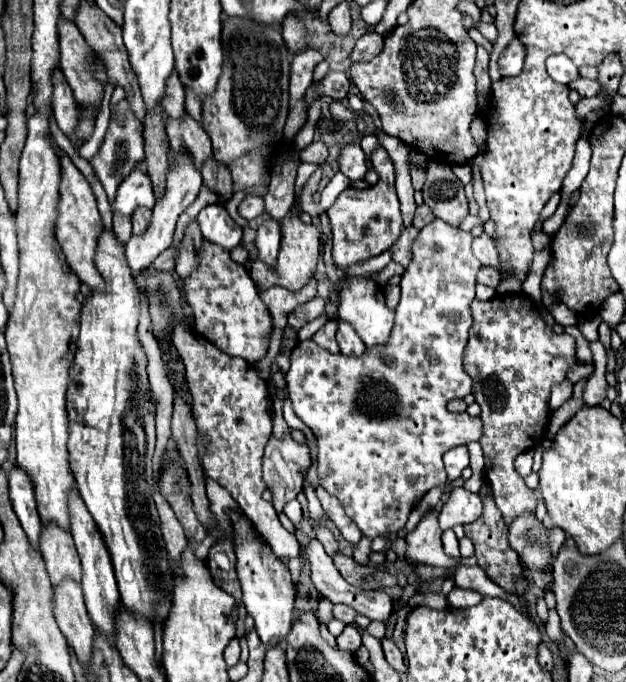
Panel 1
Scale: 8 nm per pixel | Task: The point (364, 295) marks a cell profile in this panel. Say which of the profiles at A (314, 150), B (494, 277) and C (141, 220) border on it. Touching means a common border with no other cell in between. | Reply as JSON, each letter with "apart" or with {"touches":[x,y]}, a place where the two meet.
{"A":"apart","B":"apart","C":"apart"}

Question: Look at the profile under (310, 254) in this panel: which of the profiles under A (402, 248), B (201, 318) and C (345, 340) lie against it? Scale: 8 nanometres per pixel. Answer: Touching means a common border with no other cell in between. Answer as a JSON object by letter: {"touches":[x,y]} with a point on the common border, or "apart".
{"A":"apart","B":{"touches":[252,280]},"C":"apart"}

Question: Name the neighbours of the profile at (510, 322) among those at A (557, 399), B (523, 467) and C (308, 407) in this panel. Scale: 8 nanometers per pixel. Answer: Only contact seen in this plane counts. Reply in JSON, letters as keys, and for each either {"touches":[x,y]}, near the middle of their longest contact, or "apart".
{"A":{"touches":[550,394]},"B":{"touches":[514,464]},"C":{"touches":[466,344]}}

